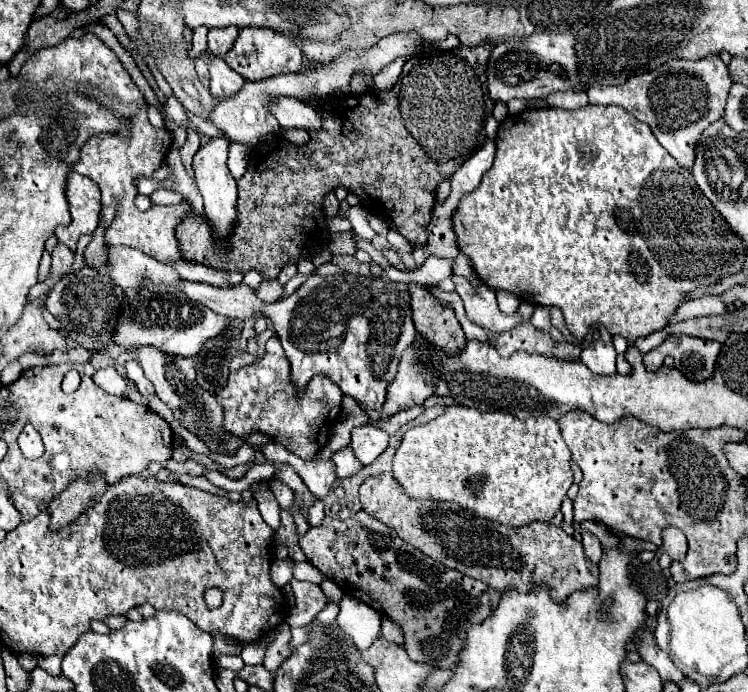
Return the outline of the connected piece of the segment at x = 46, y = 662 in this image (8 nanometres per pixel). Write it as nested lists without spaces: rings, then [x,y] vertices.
[[[52,656],[52,658],[44,658],[42,662],[40,662],[40,666],[46,670],[46,672],[50,672],[50,674],[62,674],[62,670],[60,670],[60,664],[62,664],[62,658],[58,658],[58,656]]]

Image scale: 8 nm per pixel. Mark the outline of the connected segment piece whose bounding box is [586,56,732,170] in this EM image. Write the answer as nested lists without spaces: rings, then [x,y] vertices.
[[[708,56],[696,62],[670,60],[652,72],[632,76],[624,86],[590,88],[586,94],[590,104],[616,104],[626,108],[640,122],[646,122],[658,142],[676,158],[676,162],[690,170],[694,164],[692,150],[696,148],[700,134],[712,122],[722,118],[730,86],[732,78],[728,74],[728,66],[718,56]]]

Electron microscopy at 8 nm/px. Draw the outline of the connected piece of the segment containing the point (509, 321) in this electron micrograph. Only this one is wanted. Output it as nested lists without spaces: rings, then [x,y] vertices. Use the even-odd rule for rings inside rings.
[[[452,274],[452,280],[456,284],[456,292],[460,294],[466,310],[466,318],[478,326],[482,326],[488,332],[500,334],[508,328],[516,326],[520,322],[520,316],[504,316],[498,310],[494,290],[486,284],[480,284],[480,288],[474,288],[468,278]]]

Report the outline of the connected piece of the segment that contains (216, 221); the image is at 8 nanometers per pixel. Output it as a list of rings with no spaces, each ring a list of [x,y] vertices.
[[[212,138],[208,144],[200,146],[200,150],[194,156],[194,172],[196,172],[196,184],[198,190],[204,198],[204,208],[206,208],[206,220],[212,228],[212,232],[216,234],[216,242],[224,248],[226,246],[226,238],[230,236],[234,222],[238,218],[236,214],[236,200],[238,200],[238,188],[236,188],[236,180],[230,174],[228,166],[226,166],[226,158],[228,158],[228,140],[226,138]]]

